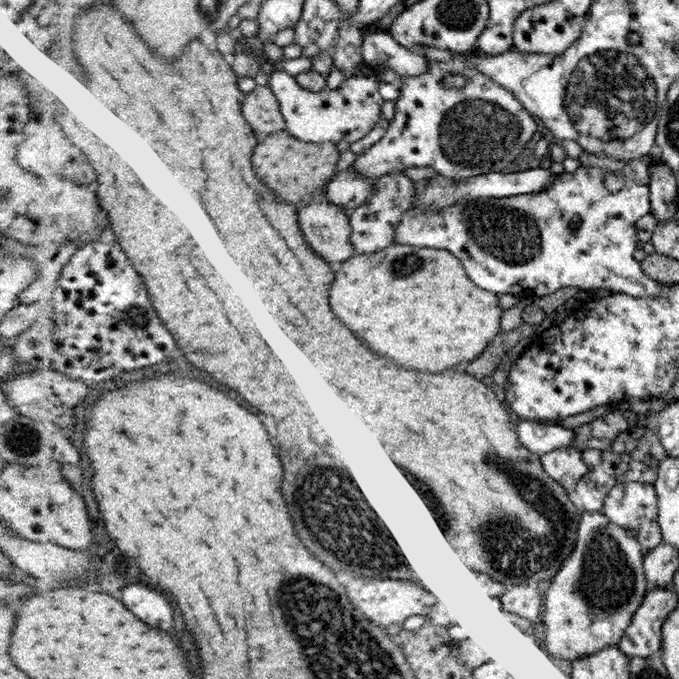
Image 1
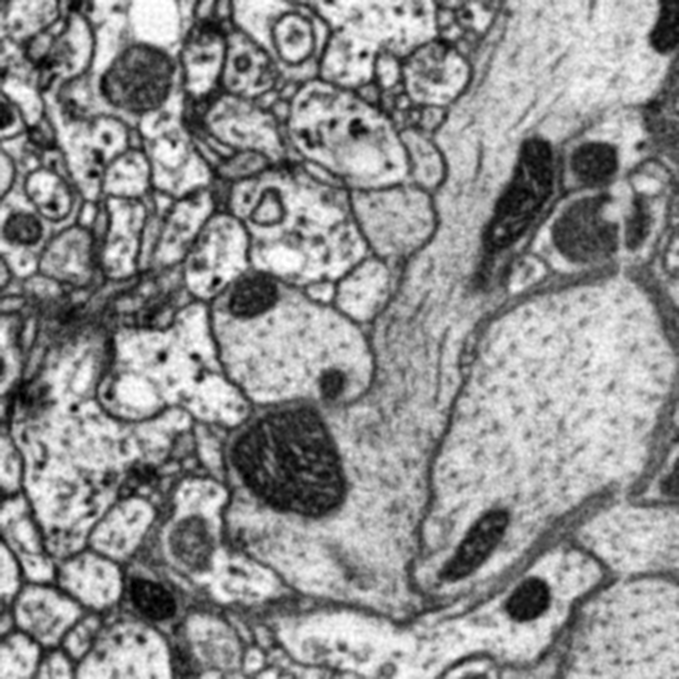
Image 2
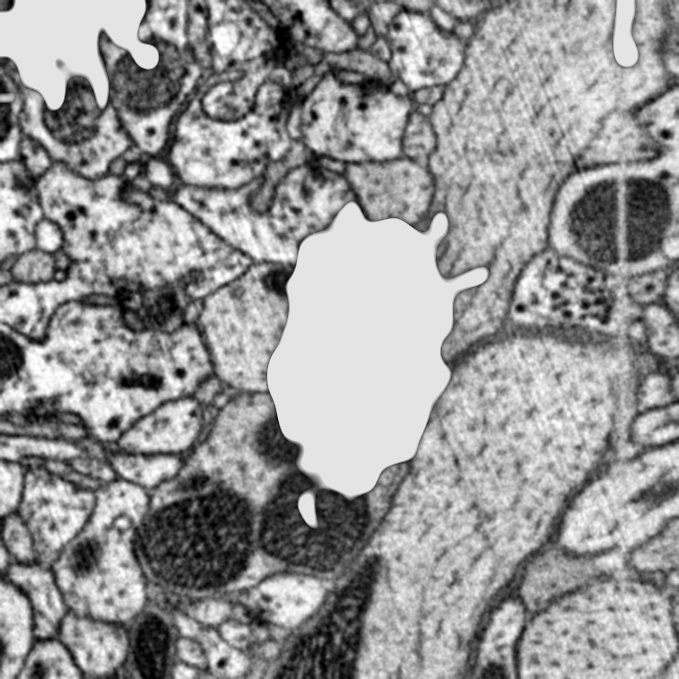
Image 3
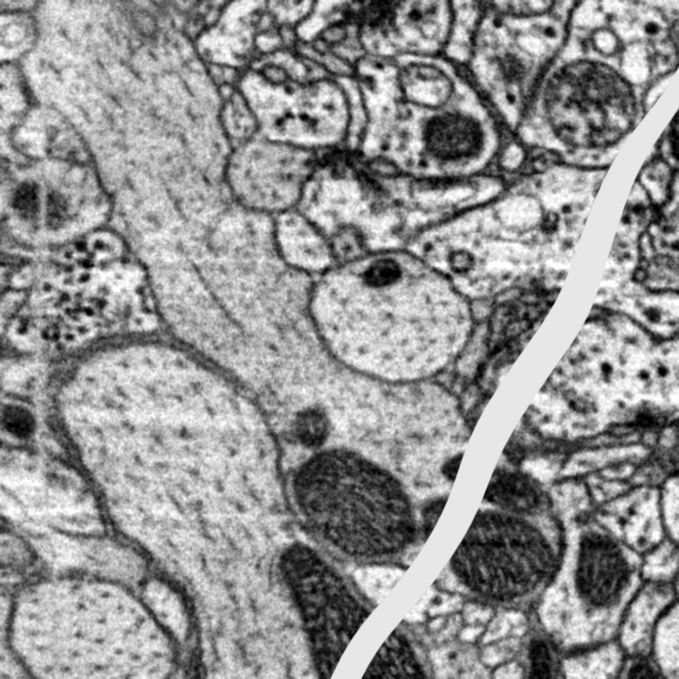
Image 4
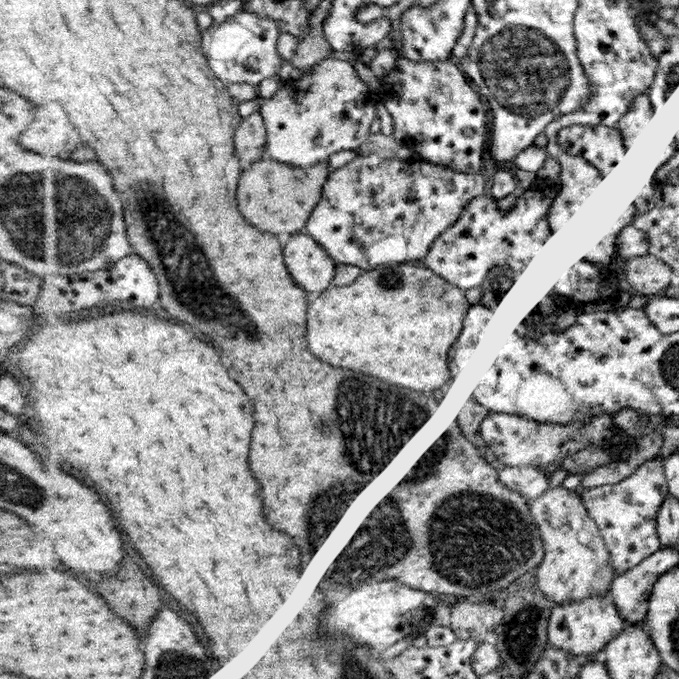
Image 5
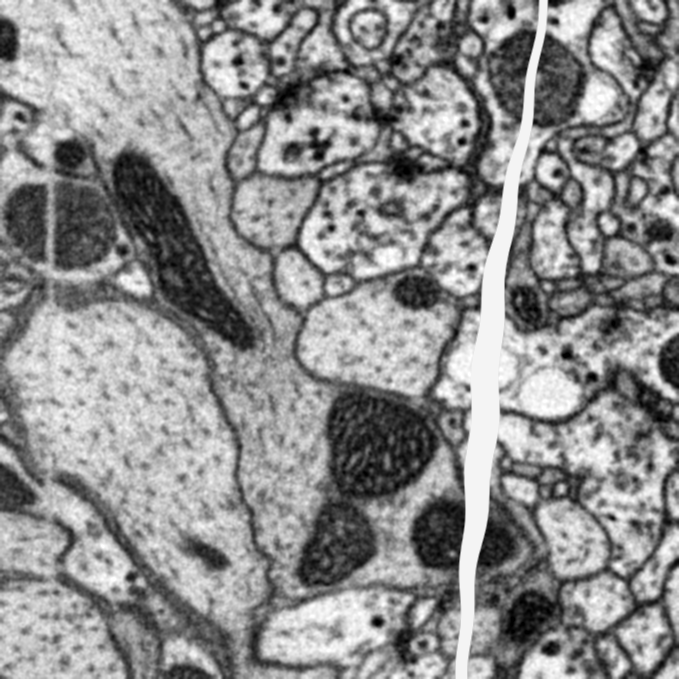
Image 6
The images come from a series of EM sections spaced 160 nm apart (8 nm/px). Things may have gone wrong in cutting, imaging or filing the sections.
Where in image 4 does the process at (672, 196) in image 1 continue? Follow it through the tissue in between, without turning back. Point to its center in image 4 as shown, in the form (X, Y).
(657, 178)

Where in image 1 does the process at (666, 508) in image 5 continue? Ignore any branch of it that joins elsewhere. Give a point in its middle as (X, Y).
(662, 563)

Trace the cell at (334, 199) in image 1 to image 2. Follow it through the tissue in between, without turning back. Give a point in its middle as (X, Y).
(316, 240)

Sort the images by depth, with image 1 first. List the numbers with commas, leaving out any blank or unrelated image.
1, 4, 3, 5, 6, 2

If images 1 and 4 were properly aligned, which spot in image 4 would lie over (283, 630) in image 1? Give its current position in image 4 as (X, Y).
(295, 605)

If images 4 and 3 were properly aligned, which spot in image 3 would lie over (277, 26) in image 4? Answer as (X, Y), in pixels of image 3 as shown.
(377, 39)

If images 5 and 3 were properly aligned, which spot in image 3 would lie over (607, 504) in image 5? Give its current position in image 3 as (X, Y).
(74, 501)

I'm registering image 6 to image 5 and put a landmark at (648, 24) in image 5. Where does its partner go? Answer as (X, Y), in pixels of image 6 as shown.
(658, 30)

